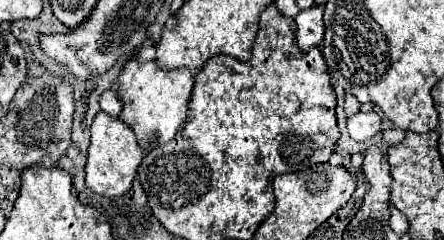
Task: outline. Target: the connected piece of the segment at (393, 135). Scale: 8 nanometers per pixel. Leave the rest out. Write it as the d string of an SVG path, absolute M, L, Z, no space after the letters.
M394 127L394 129L386 129L386 131L382 133L382 141L384 141L384 145L388 145L388 147L398 145L402 139L404 139L404 131L398 129L398 127Z

